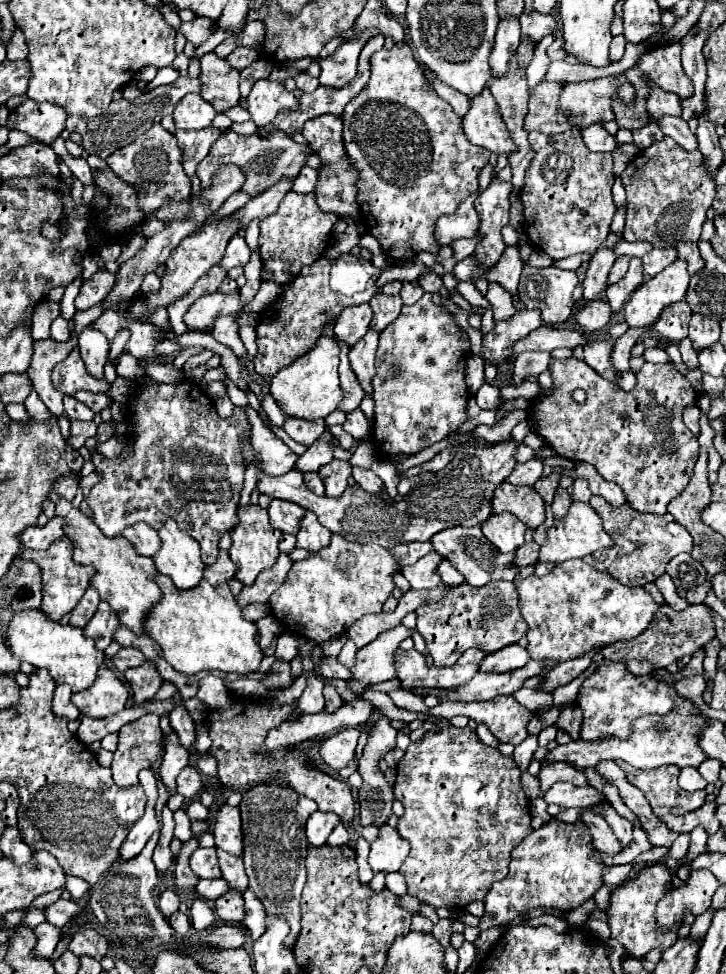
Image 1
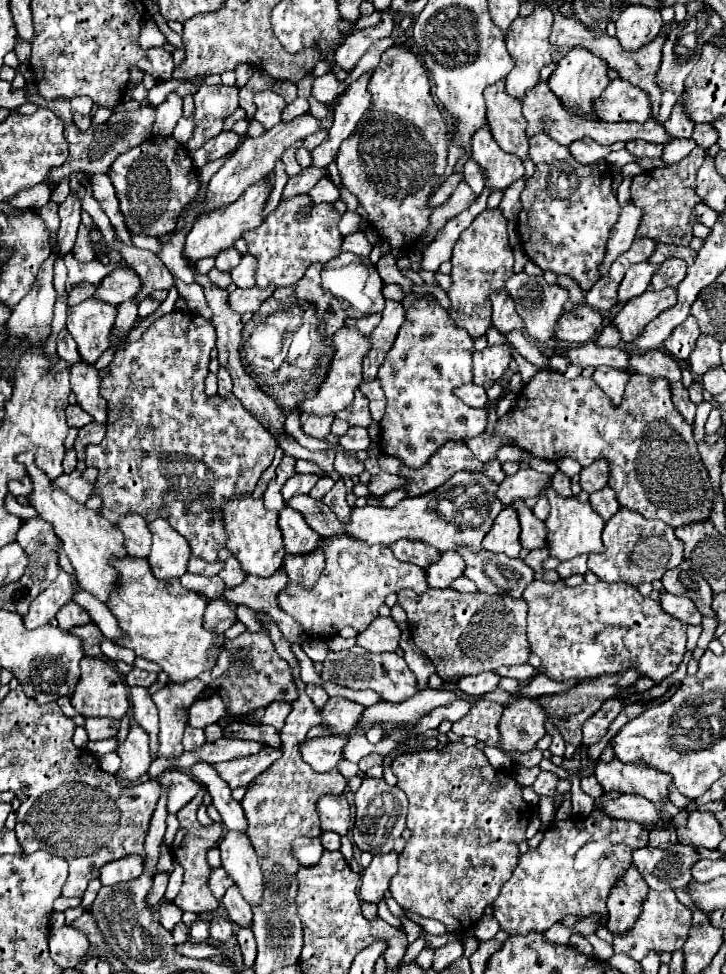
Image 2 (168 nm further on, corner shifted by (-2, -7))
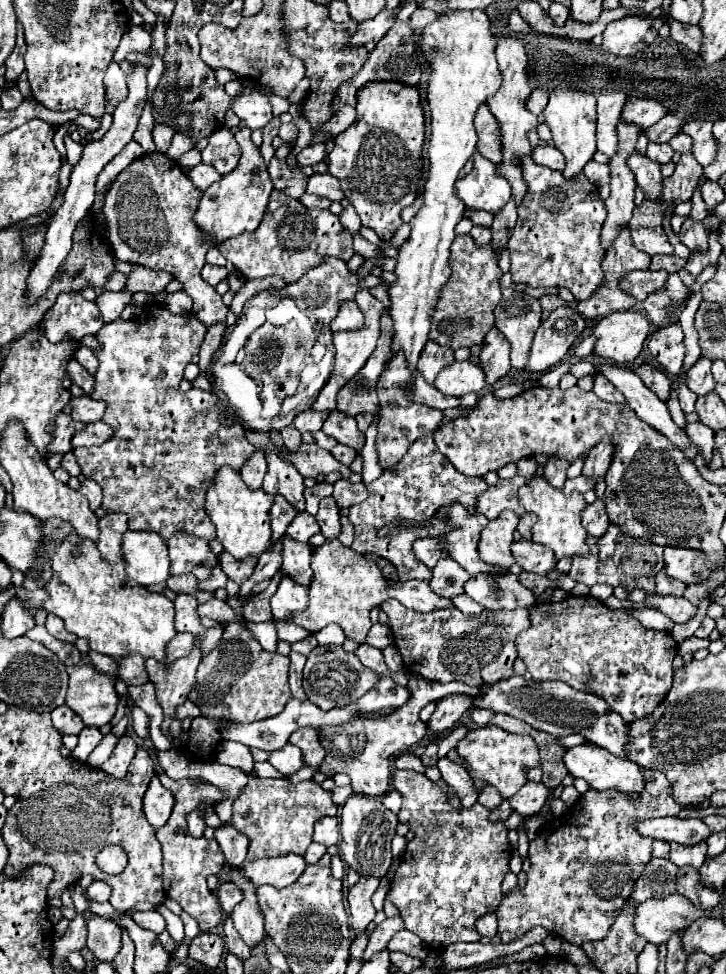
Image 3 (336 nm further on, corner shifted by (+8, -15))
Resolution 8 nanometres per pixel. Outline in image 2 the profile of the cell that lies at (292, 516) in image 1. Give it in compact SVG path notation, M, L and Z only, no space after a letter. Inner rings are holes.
M283 507L279 513L279 527L283 531L285 551L289 555L307 555L317 549L319 535L307 527L303 515L291 511L291 507Z

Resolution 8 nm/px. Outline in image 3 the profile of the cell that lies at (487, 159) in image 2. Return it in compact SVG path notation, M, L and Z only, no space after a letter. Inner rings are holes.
M475 151L471 173L457 181L457 195L469 209L497 213L509 201L511 187L505 183L505 177L499 175L497 165Z

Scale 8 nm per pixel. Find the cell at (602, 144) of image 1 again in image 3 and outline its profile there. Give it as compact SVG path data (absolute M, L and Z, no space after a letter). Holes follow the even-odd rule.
M545 145L545 147L533 147L533 161L537 165L545 165L549 169L555 169L555 171L563 171L565 169L565 157L561 155L561 151L553 145Z

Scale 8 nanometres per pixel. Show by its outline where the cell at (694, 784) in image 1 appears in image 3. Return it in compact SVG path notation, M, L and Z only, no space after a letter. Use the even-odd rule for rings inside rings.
M643 771L645 791L637 803L629 803L629 795L617 791L589 789L579 797L579 801L585 801L585 821L583 817L569 823L561 821L561 825L553 827L545 837L539 835L531 841L531 869L527 873L527 883L523 887L517 885L503 895L495 911L501 943L521 939L537 925L575 945L597 941L607 935L623 903L631 897L641 867L651 859L653 841L641 836L633 825L651 817L677 815L683 809L675 803L665 775L649 773L653 771Z

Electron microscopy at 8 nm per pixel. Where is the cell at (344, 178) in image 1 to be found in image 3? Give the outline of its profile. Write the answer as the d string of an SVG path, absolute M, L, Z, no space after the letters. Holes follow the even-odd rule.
M313 143L297 153L297 161L299 161L299 165L315 165L315 163L323 161L323 155L325 155L325 145Z

